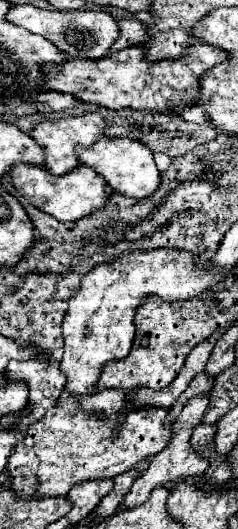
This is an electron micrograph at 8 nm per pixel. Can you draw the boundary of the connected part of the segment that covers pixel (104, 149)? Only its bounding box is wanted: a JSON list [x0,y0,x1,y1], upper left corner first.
[76,137,160,199]

